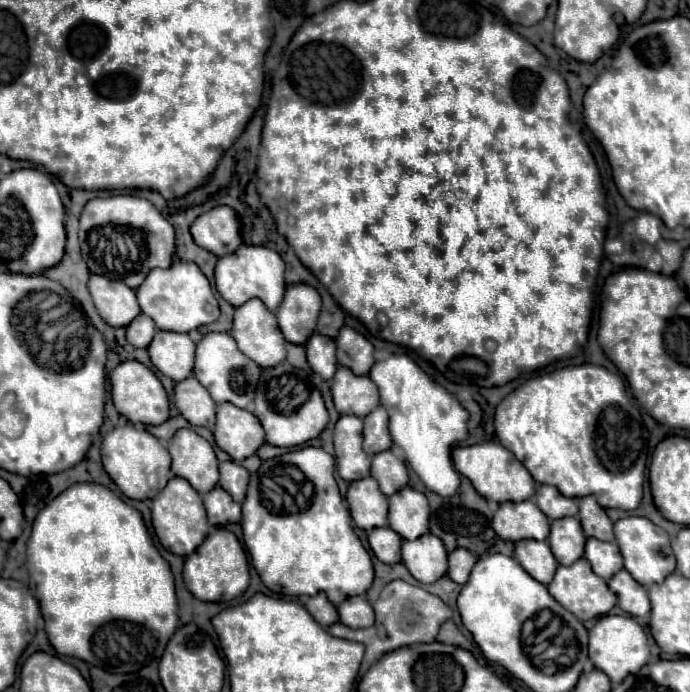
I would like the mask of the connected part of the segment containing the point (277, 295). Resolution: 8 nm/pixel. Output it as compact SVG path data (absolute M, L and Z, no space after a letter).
M241 245L235 253L225 255L217 261L215 267L215 287L219 295L231 303L233 307L243 305L247 299L261 299L269 311L277 311L279 303L285 295L285 279L283 279L283 259L279 253L267 249L267 247L253 247L253 245Z

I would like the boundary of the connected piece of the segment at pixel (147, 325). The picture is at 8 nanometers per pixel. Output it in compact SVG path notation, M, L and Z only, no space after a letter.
M137 315L129 325L127 325L127 341L133 347L147 347L155 335L155 323L147 315Z

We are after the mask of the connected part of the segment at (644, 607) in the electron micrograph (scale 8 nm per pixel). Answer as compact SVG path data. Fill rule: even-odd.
M621 569L617 575L613 575L607 585L617 595L617 605L635 617L645 617L651 611L651 603L647 597L647 589L639 585L625 569Z

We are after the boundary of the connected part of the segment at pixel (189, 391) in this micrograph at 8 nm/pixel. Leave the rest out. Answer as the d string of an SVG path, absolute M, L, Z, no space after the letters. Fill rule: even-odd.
M187 377L175 385L175 405L191 425L215 427L215 401L195 377Z

